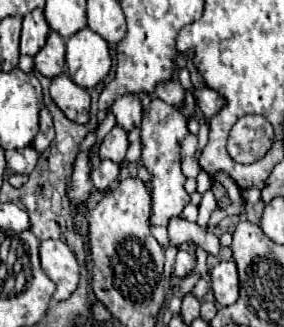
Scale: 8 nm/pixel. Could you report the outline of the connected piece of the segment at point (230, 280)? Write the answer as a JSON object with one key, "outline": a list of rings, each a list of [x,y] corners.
{"outline":[[[233,260],[219,262],[211,270],[211,290],[215,300],[221,306],[229,306],[239,296],[239,278],[237,278],[237,266]]]}

